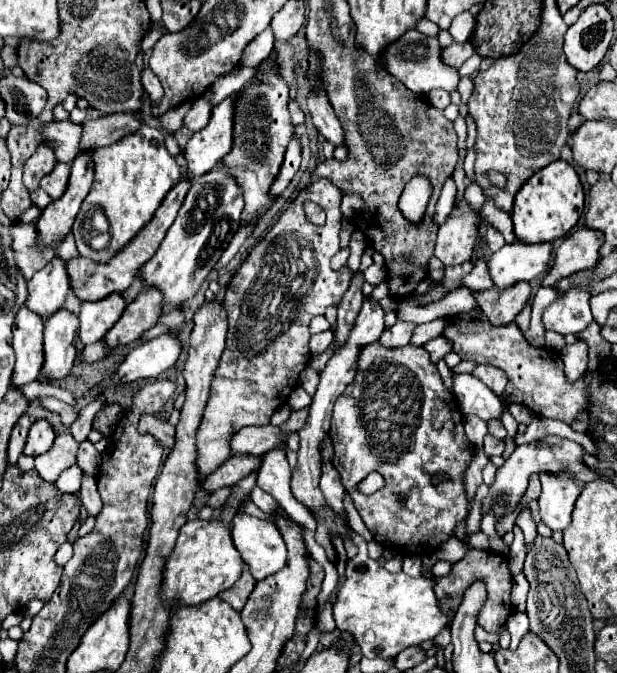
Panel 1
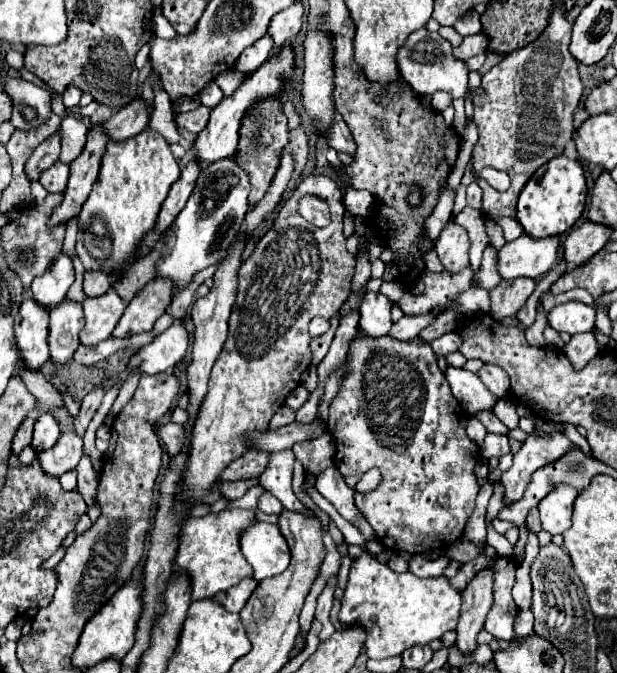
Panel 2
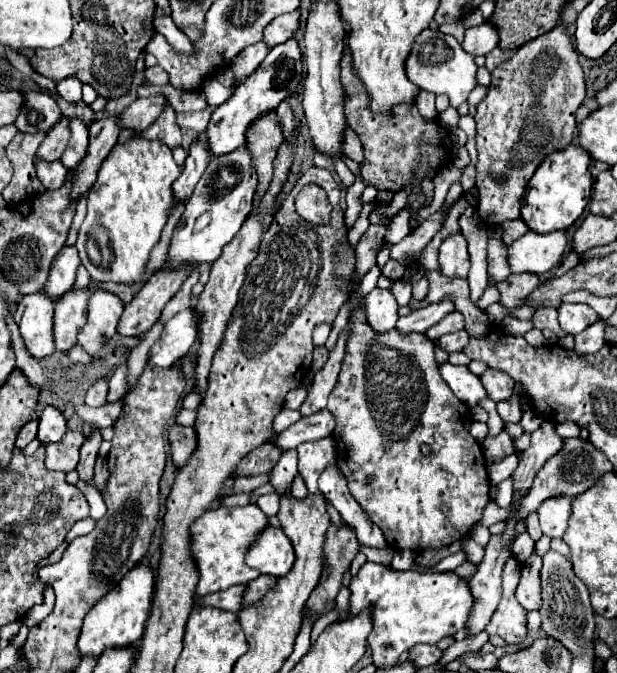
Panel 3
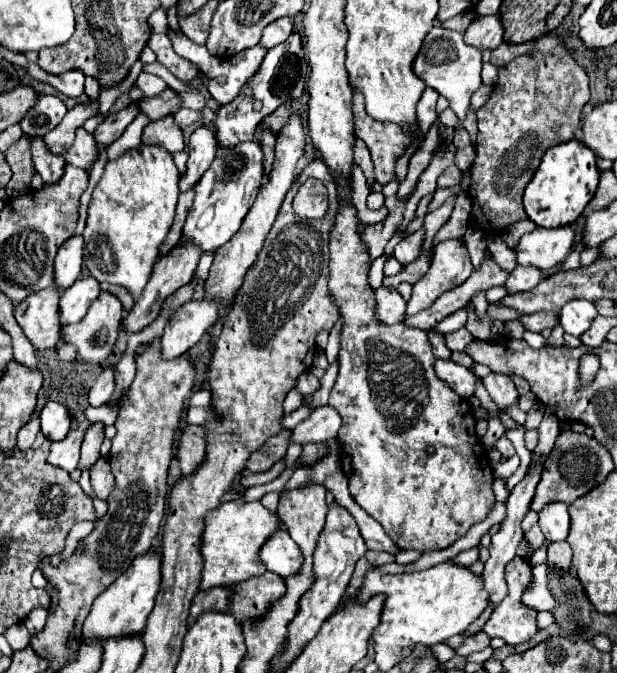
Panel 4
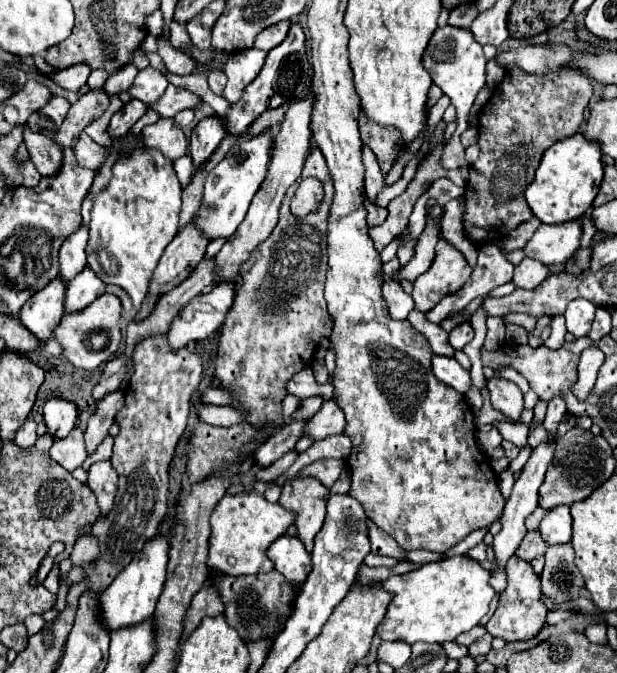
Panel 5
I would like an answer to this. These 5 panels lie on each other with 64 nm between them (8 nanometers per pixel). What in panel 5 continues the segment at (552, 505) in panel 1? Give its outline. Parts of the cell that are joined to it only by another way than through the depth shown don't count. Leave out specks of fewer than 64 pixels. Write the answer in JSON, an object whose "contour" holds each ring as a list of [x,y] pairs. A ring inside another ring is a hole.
{"contour":[[[568,506],[550,508],[540,522],[540,532],[548,544],[566,544],[572,536],[572,516]]]}

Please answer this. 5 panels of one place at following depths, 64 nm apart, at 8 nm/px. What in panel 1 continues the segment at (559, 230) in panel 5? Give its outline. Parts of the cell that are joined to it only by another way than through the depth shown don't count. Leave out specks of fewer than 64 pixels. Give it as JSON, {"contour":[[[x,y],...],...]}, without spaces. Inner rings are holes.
{"contour":[[[506,244],[498,252],[492,252],[486,260],[494,288],[506,290],[518,282],[530,282],[542,276],[550,264],[552,244]]]}

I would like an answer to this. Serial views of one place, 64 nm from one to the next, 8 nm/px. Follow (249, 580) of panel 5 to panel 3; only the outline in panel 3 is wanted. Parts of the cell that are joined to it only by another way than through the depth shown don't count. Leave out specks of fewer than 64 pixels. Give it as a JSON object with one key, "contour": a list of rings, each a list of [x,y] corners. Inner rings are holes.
{"contour":[[[258,576],[256,580],[252,580],[248,586],[246,586],[246,592],[244,592],[244,602],[242,604],[254,604],[258,602],[270,586],[274,586],[276,578],[274,576]]]}

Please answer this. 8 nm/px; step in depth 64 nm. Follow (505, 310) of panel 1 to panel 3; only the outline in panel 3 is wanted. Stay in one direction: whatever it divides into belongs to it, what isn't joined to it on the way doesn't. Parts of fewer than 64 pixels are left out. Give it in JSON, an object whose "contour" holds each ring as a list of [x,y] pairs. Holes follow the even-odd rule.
{"contour":[[[510,274],[504,282],[500,282],[496,286],[498,292],[500,292],[500,300],[498,302],[506,310],[514,310],[514,308],[524,304],[528,294],[532,290],[536,290],[538,284],[540,284],[540,280],[534,274]]]}

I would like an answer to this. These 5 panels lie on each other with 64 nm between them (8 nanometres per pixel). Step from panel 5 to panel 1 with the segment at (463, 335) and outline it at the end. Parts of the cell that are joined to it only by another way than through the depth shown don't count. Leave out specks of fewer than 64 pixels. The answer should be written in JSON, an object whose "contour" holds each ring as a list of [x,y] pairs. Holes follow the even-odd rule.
{"contour":[[[442,336],[438,338],[432,338],[424,344],[424,350],[430,354],[430,360],[436,364],[438,360],[442,360],[450,350],[452,350],[452,344],[448,340],[444,340]]]}

